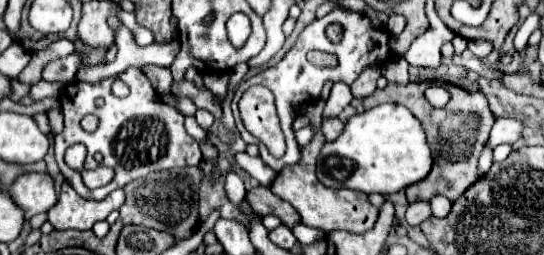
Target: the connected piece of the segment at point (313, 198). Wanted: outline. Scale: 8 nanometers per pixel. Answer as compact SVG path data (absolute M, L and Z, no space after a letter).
M312 102L306 108L306 116L310 118L310 124L316 126L316 136L312 138L312 142L308 146L302 148L302 160L300 164L292 164L286 166L276 180L272 182L270 190L280 196L282 200L288 200L296 212L302 218L302 224L312 226L312 228L320 228L324 232L332 232L332 230L348 230L348 232L366 232L368 228L372 228L372 224L376 222L378 216L378 208L372 206L368 202L368 196L364 192L354 192L354 190L334 190L328 188L324 184L320 184L320 180L316 178L316 158L324 146L324 134L320 130L320 120L322 120L322 110L324 110L324 102Z

